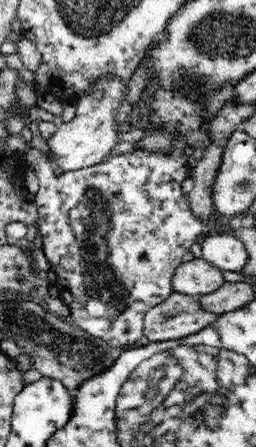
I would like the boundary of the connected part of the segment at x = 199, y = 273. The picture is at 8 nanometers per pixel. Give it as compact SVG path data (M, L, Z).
M200 257L183 262L175 268L173 290L186 295L206 295L225 283L223 270Z

